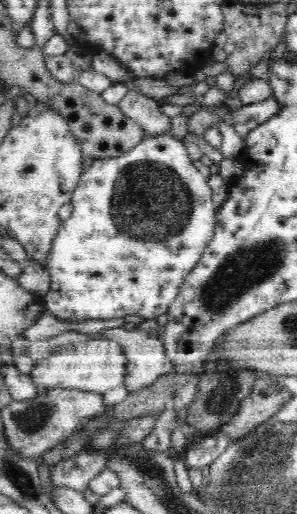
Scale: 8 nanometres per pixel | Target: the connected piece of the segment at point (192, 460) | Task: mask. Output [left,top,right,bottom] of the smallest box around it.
[184,430,231,471]

